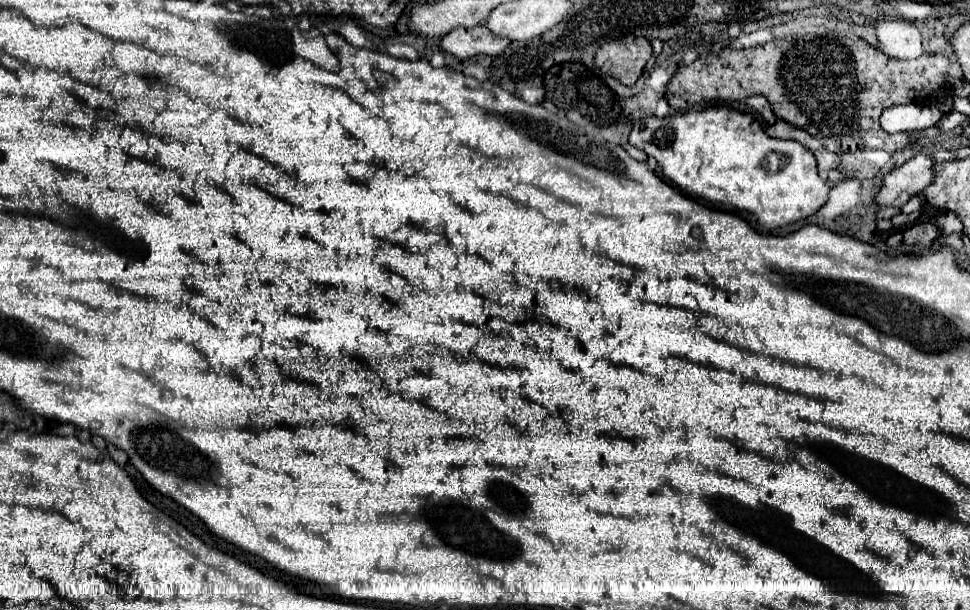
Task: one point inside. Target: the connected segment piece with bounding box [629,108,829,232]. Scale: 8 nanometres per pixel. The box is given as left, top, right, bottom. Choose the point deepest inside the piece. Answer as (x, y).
(723, 156)

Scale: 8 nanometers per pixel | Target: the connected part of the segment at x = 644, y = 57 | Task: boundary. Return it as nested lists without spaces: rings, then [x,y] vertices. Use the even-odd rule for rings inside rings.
[[[627,38],[627,42],[623,40],[615,40],[615,42],[607,42],[603,44],[597,54],[595,54],[595,66],[599,70],[603,70],[605,74],[617,78],[621,84],[625,86],[633,86],[637,82],[637,78],[641,76],[643,66],[647,64],[647,60],[651,58],[651,44],[647,38]]]

